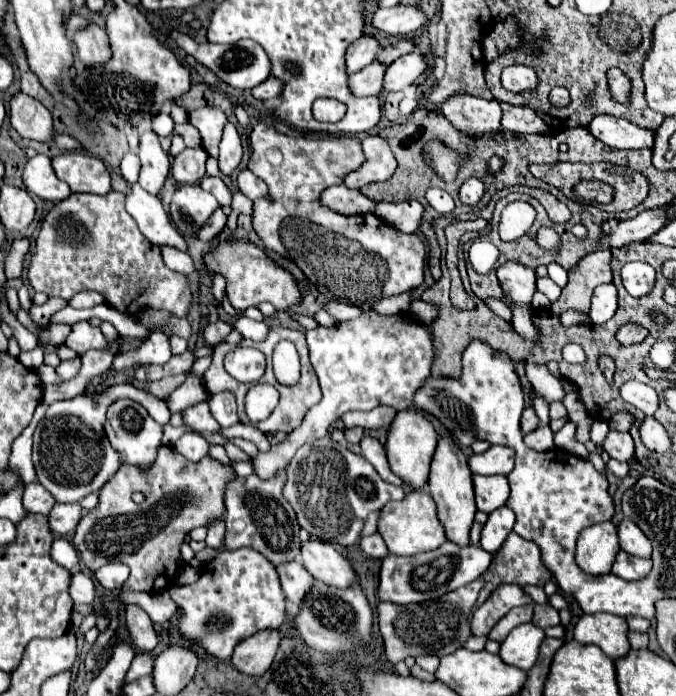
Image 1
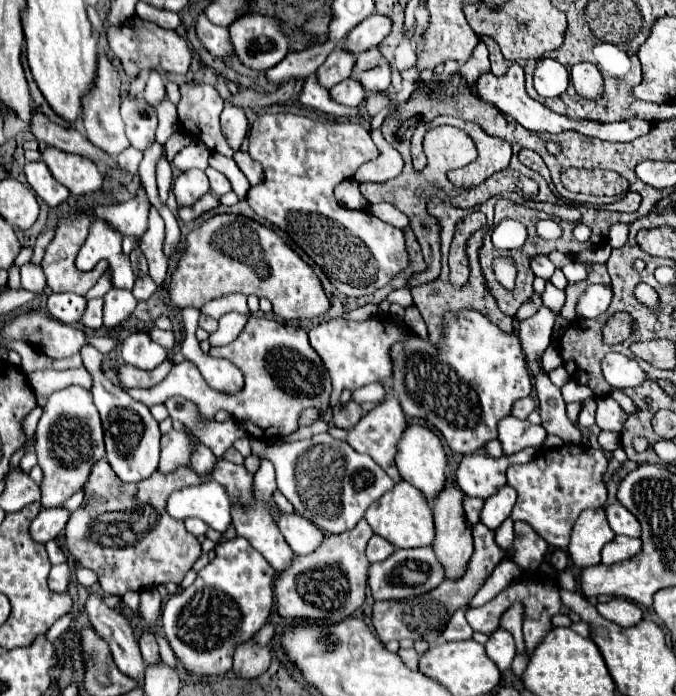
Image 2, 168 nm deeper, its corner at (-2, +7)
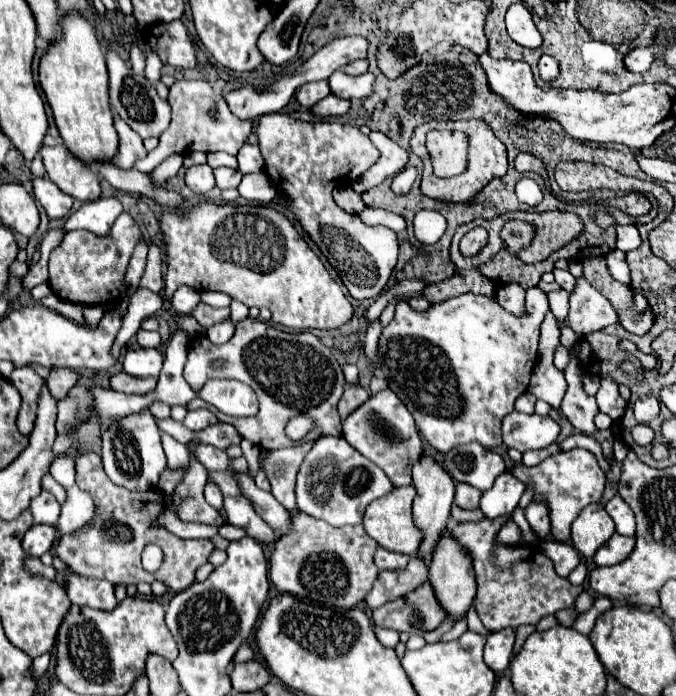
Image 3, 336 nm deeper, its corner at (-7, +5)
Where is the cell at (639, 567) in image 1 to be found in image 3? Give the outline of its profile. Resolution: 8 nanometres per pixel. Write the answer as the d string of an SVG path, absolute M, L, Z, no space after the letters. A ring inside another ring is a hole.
M613 534L607 540L607 544L599 548L593 560L597 566L613 566L613 564L623 562L633 552L633 548L635 548L635 538Z

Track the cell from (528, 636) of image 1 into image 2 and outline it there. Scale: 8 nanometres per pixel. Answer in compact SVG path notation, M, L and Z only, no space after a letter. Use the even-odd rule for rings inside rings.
M498 628L494 634L490 634L484 650L486 650L486 656L490 656L500 670L508 670L516 656L514 638L508 630L502 630L502 628Z

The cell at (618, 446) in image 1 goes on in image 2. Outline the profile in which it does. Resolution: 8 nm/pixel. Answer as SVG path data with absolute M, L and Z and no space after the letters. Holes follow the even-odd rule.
M596 398L596 424L602 430L622 432L622 426L626 422L626 412L620 408L620 404L612 398Z

